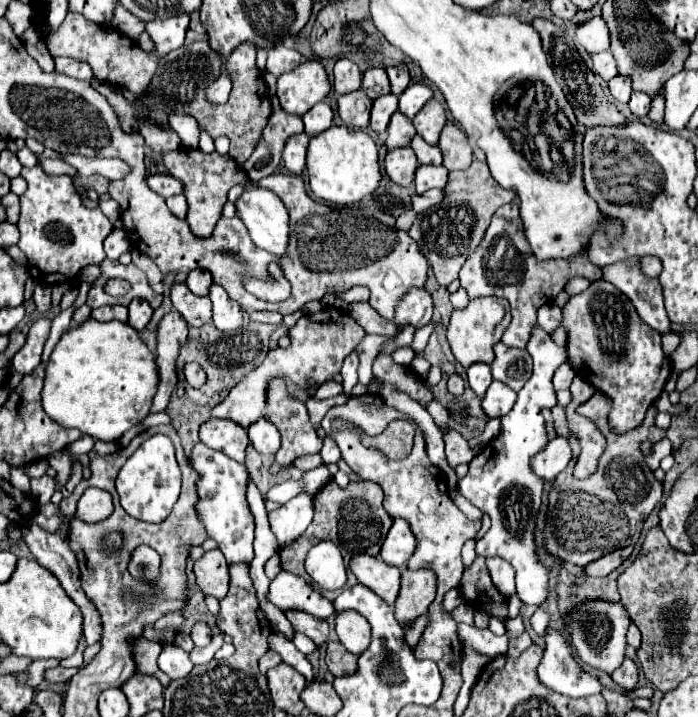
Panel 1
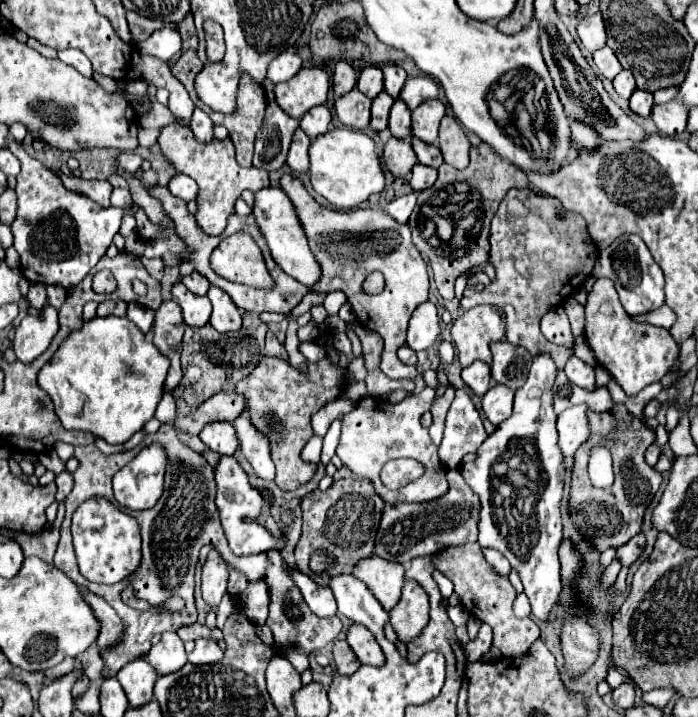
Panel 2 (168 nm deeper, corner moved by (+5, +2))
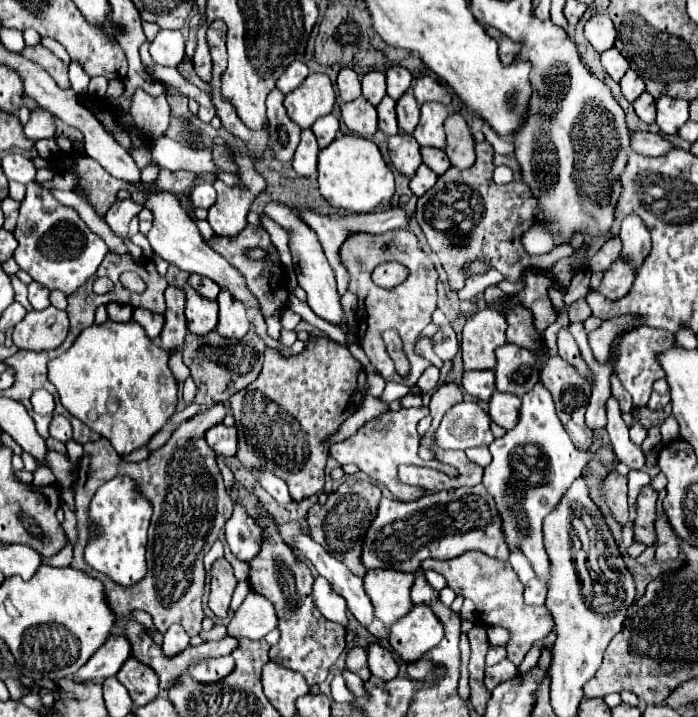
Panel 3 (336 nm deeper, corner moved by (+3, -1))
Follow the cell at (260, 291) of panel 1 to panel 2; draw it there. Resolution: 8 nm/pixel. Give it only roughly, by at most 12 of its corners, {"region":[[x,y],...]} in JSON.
{"region":[[238,232],[210,257],[216,275],[272,289],[258,245]]}

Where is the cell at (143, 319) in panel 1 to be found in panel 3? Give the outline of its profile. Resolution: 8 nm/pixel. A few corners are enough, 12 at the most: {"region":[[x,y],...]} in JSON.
{"region":[[134,310],[134,320],[142,324],[150,340],[160,336],[164,316]]}

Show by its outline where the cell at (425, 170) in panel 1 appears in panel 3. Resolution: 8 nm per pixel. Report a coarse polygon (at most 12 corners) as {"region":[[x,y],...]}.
{"region":[[420,166],[410,180],[416,196],[426,194],[436,184],[436,174]]}

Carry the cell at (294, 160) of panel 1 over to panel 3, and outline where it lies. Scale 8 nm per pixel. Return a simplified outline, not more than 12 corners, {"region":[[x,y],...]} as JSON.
{"region":[[302,130],[292,166],[298,176],[316,176],[318,144]]}

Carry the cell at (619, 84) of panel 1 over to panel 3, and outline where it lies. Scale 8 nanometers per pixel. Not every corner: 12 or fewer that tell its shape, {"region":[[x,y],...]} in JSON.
{"region":[[634,70],[622,76],[620,86],[628,102],[646,90]]}

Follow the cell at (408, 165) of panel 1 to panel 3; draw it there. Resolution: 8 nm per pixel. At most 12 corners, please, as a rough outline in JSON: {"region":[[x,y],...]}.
{"region":[[412,134],[390,136],[388,154],[400,174],[412,178],[422,164]]}

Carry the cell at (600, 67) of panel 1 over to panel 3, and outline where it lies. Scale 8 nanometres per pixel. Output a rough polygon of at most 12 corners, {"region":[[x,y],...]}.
{"region":[[616,48],[602,52],[602,66],[618,82],[630,64]]}

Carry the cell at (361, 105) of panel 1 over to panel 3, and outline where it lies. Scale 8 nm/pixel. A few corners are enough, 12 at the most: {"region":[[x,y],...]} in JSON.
{"region":[[366,98],[342,104],[346,128],[358,136],[378,130],[376,108]]}

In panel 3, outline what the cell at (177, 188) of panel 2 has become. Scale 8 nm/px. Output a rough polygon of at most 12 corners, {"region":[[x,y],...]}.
{"region":[[198,184],[190,192],[196,208],[210,208],[216,202],[212,184]]}

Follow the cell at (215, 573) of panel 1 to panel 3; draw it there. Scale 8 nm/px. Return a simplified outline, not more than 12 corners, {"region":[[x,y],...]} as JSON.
{"region":[[222,558],[212,566],[208,606],[226,618],[238,580]]}

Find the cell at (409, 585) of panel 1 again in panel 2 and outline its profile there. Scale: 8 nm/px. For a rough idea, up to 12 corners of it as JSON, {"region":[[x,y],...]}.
{"region":[[406,581],[390,623],[408,643],[428,623],[428,595]]}

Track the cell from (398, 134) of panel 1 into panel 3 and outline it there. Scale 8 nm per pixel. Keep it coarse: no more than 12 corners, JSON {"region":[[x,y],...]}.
{"region":[[408,90],[398,102],[398,126],[414,132],[420,106]]}

